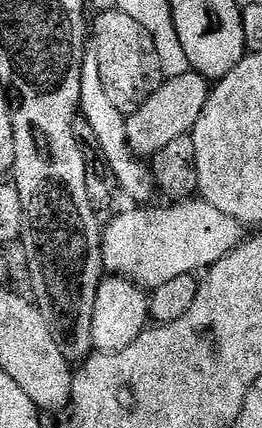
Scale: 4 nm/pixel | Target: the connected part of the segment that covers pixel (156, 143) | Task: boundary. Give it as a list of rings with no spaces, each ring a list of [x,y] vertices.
[[[192,71],[162,80],[160,87],[149,96],[148,100],[136,106],[137,118],[125,122],[129,149],[134,158],[151,159],[156,153],[163,151],[167,143],[190,136],[195,123],[203,115],[203,107],[207,107],[210,88],[211,83],[206,77]]]

